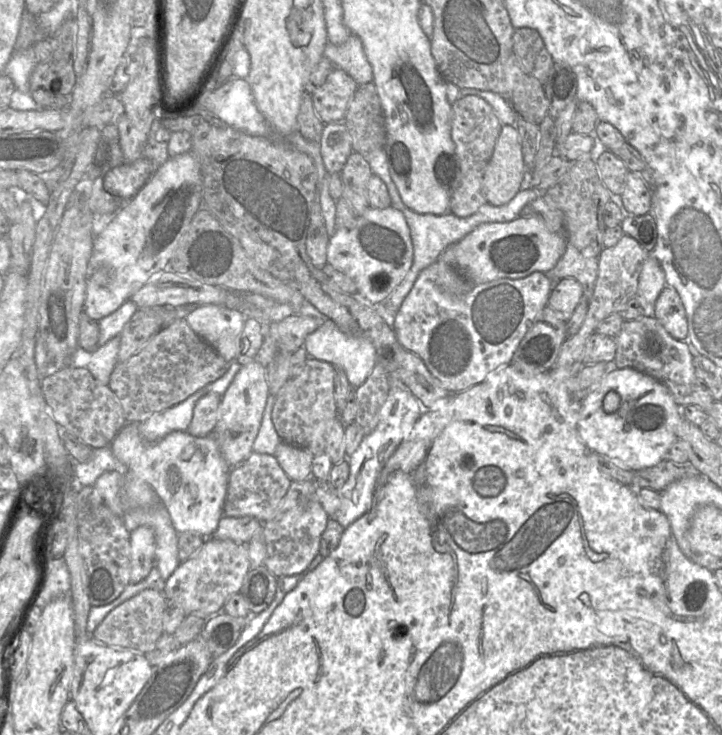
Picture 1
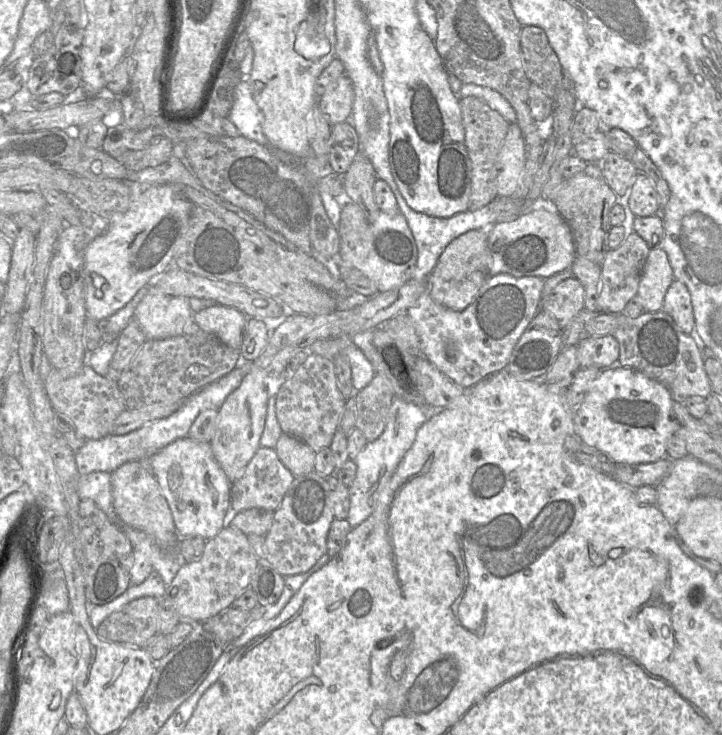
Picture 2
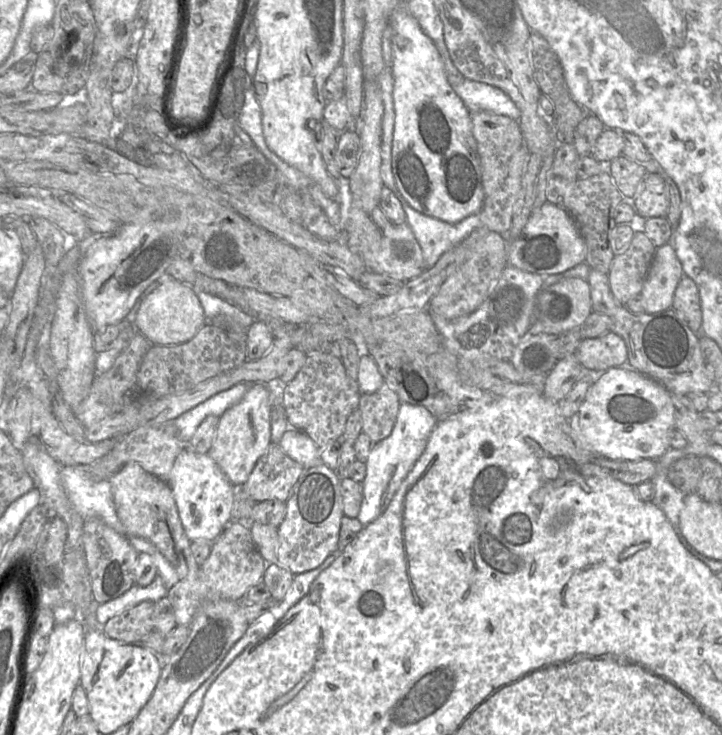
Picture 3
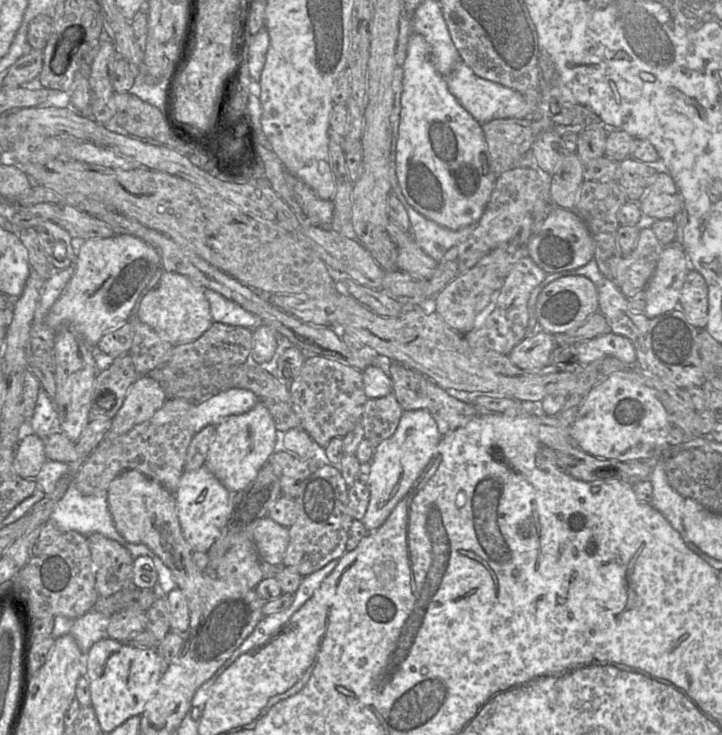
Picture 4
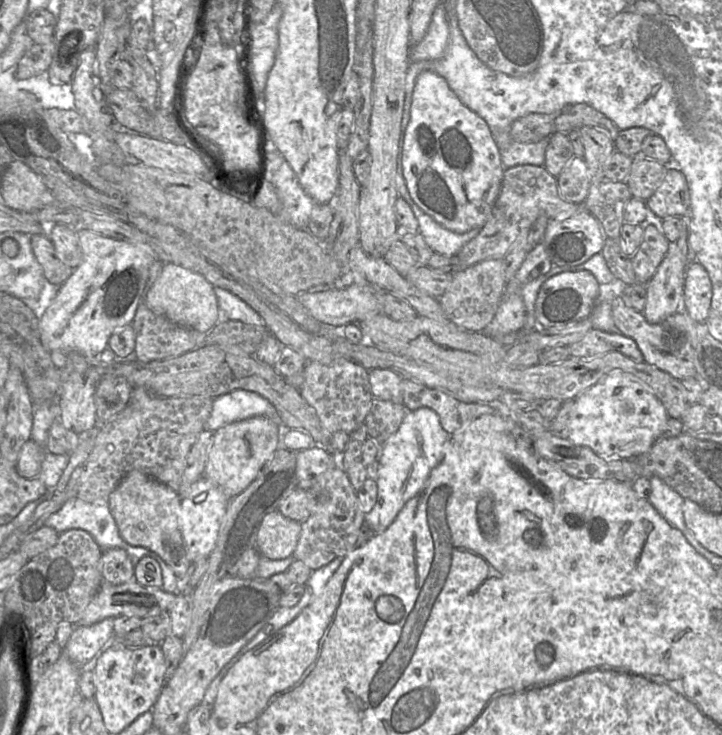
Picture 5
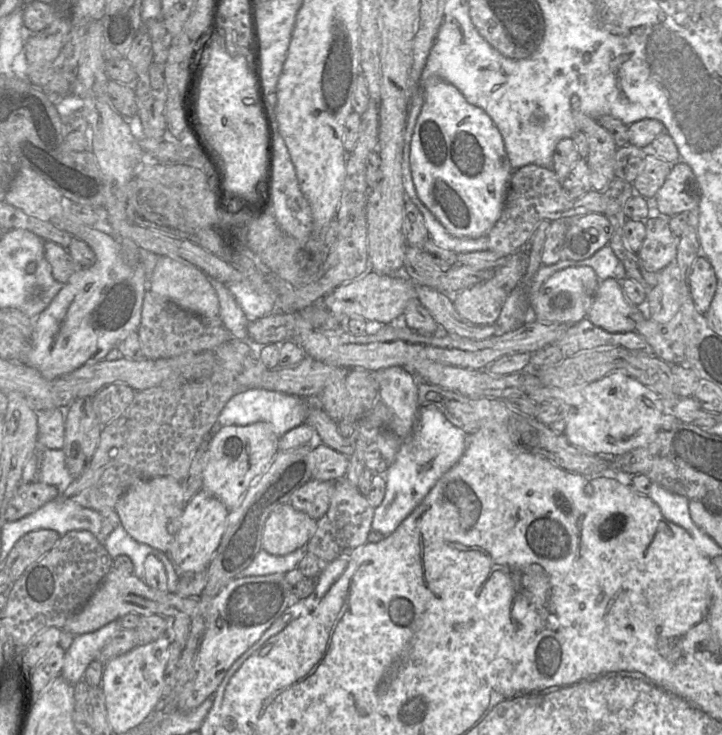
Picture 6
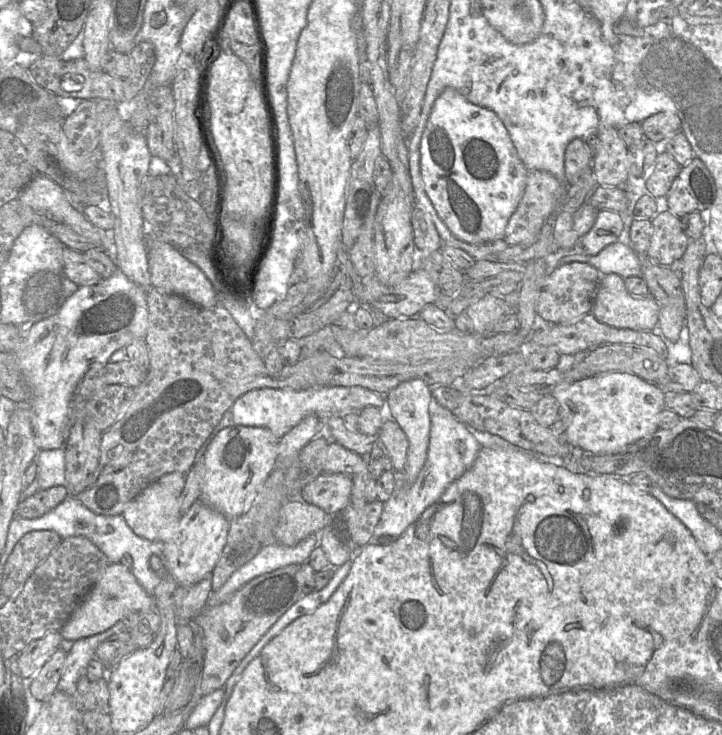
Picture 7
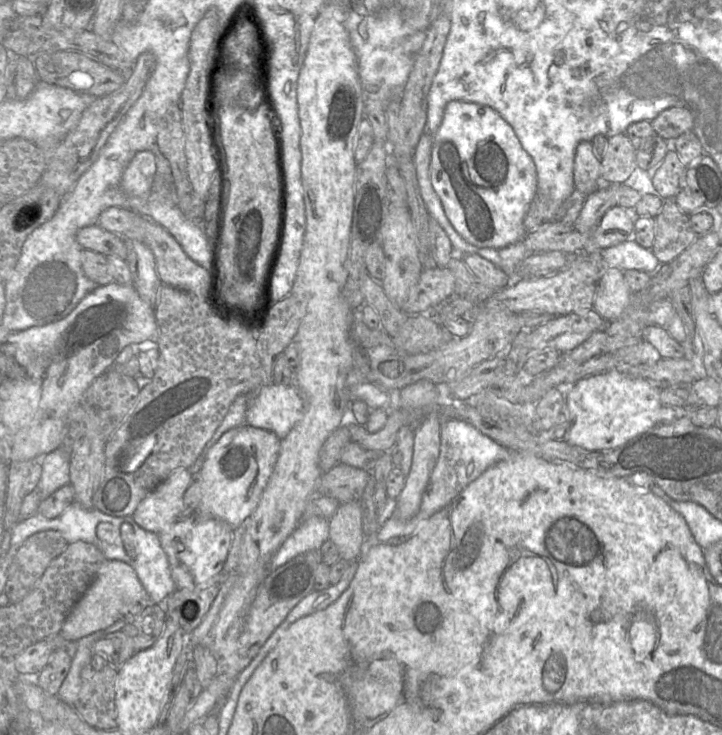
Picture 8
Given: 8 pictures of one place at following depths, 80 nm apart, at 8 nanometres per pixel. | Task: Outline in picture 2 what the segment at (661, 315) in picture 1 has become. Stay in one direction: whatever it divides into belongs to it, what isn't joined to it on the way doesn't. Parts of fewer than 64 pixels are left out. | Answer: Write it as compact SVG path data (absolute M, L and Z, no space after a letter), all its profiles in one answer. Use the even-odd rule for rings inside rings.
M675 280L670 285L665 294L661 311L670 315L684 333L699 340L695 330L695 315L691 295L684 283Z

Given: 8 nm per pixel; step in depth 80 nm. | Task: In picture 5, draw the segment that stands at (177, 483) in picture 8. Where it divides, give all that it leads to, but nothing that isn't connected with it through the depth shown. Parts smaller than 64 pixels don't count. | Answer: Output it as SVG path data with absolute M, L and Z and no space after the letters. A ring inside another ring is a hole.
M139 470L129 471L121 479L108 498L110 512L116 522L120 536L132 546L145 547L157 553L178 578L178 594L191 594L187 588L187 572L191 561L186 556L182 534L178 524L180 495L160 481Z

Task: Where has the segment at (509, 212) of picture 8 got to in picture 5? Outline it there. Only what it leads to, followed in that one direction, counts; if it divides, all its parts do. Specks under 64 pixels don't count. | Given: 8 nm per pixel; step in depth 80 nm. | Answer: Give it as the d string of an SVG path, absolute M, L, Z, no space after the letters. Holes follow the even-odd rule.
M430 70L417 76L410 114L402 170L412 200L450 231L480 229L491 214L505 170L490 127L462 103L443 77Z

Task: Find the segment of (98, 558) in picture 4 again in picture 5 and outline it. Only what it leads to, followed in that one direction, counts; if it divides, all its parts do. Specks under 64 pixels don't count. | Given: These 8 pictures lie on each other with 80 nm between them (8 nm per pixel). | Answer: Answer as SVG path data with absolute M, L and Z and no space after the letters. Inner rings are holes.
M103 549L101 574L104 583L120 585L133 580L134 565L124 549Z

